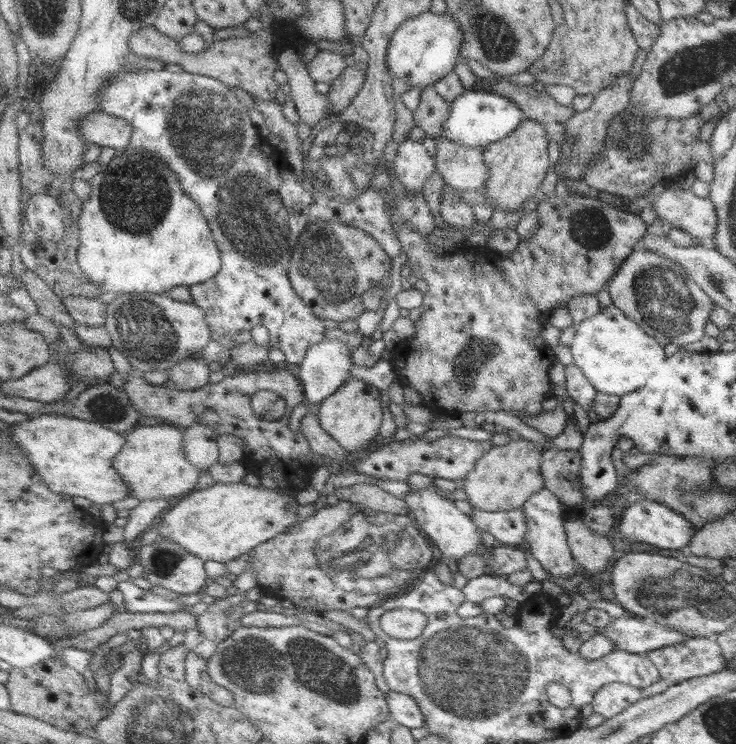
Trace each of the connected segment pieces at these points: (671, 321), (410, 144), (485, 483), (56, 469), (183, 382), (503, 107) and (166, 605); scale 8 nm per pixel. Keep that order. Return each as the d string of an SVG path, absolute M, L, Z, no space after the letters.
M633 250L610 277L606 288L613 304L663 347L675 344L681 348L706 335L704 327L715 302L688 276L681 264L663 254Z
M407 140L401 142L395 160L397 176L413 192L422 193L424 184L439 170L437 160L428 152L428 148L420 142Z
M525 439L511 441L504 446L493 446L475 465L475 471L460 483L460 487L467 495L466 502L478 511L521 509L524 503L543 488L540 476L543 452L544 448Z
M40 414L28 422L10 426L8 436L28 452L36 474L54 492L83 497L97 504L114 504L132 497L132 492L116 472L116 457L123 452L124 434L79 417Z
M193 357L181 360L168 371L177 388L184 390L204 388L210 383L210 374L212 374L212 370L204 358Z
M478 90L466 91L451 105L451 117L446 123L443 135L470 148L484 147L487 144L506 139L508 135L514 134L520 124L526 120L526 114L518 104L496 93Z
M129 580L119 582L117 589L123 593L125 609L132 613L173 613L187 610L188 607L180 596L177 599L168 600L164 596L154 594L150 589L136 586Z

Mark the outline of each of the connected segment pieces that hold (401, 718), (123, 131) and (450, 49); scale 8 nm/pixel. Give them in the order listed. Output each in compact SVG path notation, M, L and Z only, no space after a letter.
M391 690L387 698L391 712L399 724L408 728L427 728L427 716L412 696Z
M96 111L83 120L79 126L79 134L94 144L122 150L132 142L134 129L127 118Z
M426 12L419 16L412 17L401 27L391 42L389 50L389 63L391 64L391 73L395 78L404 82L409 82L411 88L428 88L434 86L436 82L448 76L450 72L455 72L456 64L462 61L462 52L464 44L464 29L460 24L448 16L448 14L434 14Z

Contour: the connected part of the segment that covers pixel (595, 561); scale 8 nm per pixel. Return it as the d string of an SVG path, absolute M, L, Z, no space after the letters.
M581 516L563 522L567 544L579 570L589 578L604 571L615 551L606 536L599 535L584 524Z

